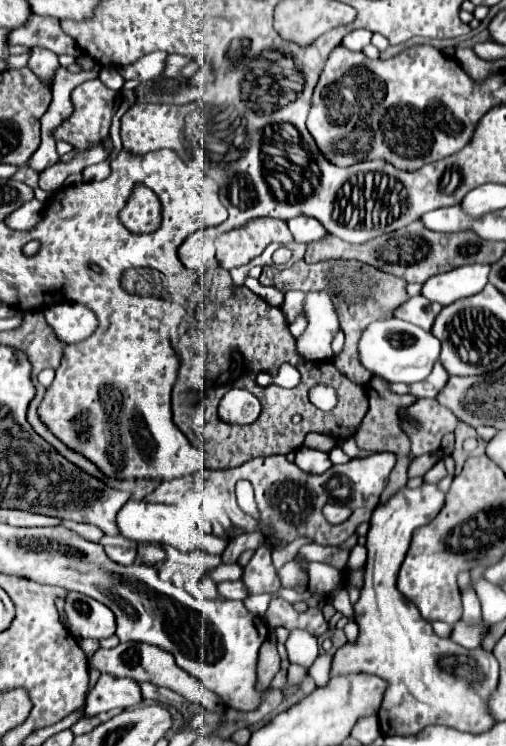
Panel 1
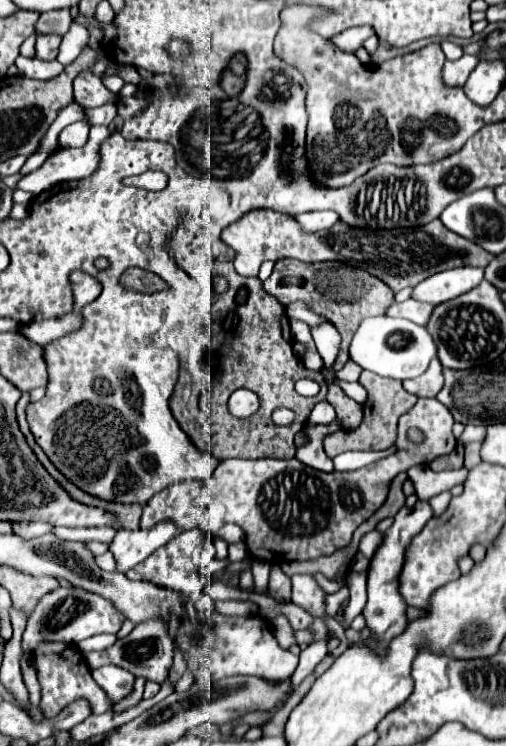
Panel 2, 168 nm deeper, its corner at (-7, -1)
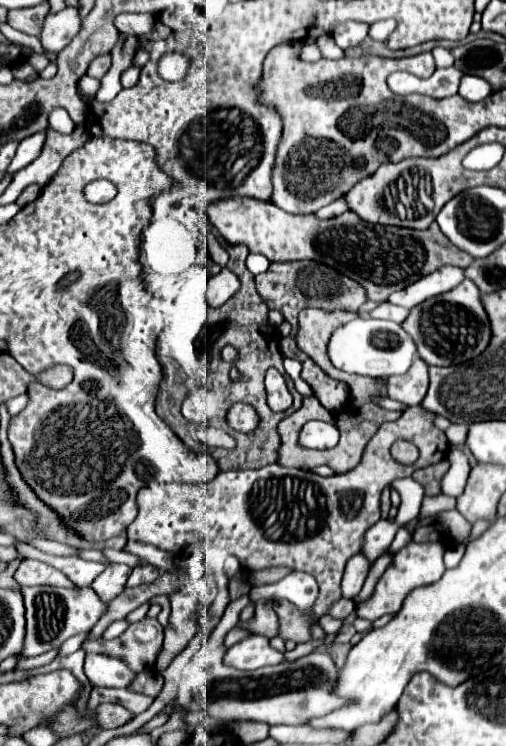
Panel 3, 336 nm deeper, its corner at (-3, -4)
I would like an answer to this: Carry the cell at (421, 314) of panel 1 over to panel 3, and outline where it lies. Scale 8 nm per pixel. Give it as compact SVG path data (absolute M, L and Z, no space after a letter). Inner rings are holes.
M383 302L383 304L377 306L375 310L371 310L369 316L373 316L373 318L385 318L385 320L393 320L393 322L397 322L397 324L403 324L405 316L409 316L409 308L401 308L401 306Z

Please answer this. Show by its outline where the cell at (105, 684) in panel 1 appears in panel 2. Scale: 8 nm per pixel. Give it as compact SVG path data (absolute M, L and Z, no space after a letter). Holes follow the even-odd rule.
M103 665L99 669L93 669L91 675L97 681L97 685L109 695L113 703L121 701L123 697L127 697L133 691L135 677L117 665Z

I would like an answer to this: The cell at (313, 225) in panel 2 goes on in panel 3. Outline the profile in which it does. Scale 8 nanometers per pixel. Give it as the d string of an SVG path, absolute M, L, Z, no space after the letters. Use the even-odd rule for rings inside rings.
M339 198L339 200L335 200L335 202L327 204L327 206L323 206L321 210L317 210L317 212L315 212L315 216L317 216L319 220L327 220L327 218L335 218L335 216L339 216L339 214L347 212L347 210L349 210L349 208L347 208L345 200L343 200L343 198Z

